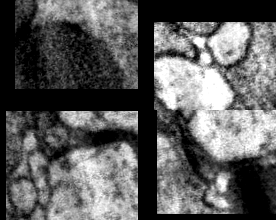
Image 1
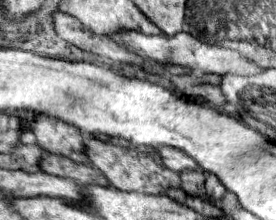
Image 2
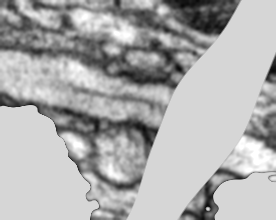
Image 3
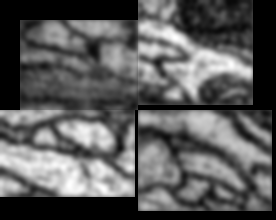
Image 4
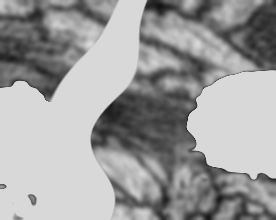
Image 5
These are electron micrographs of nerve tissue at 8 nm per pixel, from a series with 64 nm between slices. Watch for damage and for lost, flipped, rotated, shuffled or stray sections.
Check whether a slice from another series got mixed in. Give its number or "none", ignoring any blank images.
1

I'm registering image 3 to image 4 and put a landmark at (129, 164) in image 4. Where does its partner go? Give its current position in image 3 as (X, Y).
(118, 176)

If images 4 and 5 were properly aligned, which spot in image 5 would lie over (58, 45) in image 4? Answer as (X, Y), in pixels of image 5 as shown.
(19, 15)

